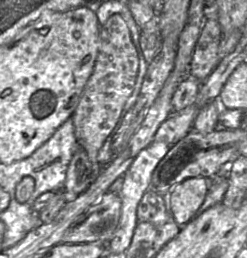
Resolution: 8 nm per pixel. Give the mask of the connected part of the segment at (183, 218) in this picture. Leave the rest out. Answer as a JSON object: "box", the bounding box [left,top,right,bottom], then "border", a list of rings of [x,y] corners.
{"box":[168,178,209,227],"border":[[[191,178],[178,184],[169,193],[168,210],[180,227],[184,227],[197,216],[208,189],[209,180]]]}

